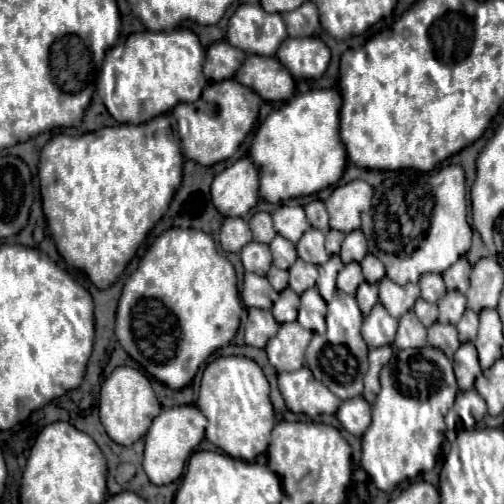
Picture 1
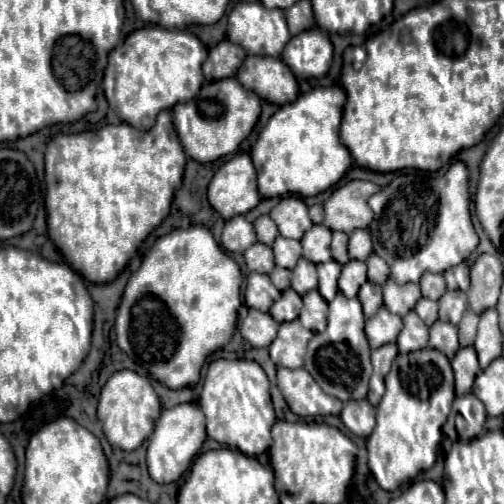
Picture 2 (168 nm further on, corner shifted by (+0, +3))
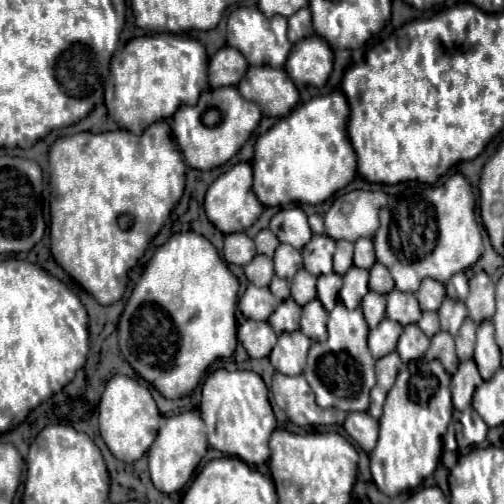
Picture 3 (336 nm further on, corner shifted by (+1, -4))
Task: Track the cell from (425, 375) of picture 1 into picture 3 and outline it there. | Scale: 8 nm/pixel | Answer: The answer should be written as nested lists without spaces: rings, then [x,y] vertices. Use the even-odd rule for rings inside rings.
[[[425,360],[409,362],[397,374],[397,380],[395,380],[393,388],[387,394],[383,416],[379,420],[377,446],[369,454],[373,480],[375,480],[377,488],[383,494],[397,496],[397,494],[401,494],[405,490],[413,490],[427,476],[431,476],[435,472],[435,468],[439,464],[439,458],[441,458],[443,436],[447,432],[449,422],[454,423],[456,441],[459,440],[457,438],[459,422],[457,422],[454,415],[455,412],[465,412],[465,410],[453,410],[449,380],[451,380],[451,376],[443,370],[439,360],[433,360],[433,362],[425,362]],[[433,388],[435,388],[435,396],[433,396]],[[433,410],[435,410],[435,416],[433,416]],[[451,412],[453,412],[452,420]]]

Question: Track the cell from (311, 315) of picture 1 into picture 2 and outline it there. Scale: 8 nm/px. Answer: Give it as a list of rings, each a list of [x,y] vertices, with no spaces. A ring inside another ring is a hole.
[[[314,289],[310,293],[306,293],[304,297],[304,307],[300,313],[300,321],[304,327],[314,329],[314,331],[322,331],[326,329],[326,315],[328,315],[328,303],[324,301],[324,297]]]

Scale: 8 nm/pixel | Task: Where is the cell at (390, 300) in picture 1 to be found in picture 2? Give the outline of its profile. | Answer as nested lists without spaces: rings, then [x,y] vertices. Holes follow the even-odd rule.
[[[388,279],[384,289],[384,305],[386,309],[390,309],[392,313],[404,317],[408,311],[414,309],[414,305],[418,303],[420,295],[420,285],[418,283],[404,283],[398,285],[394,279]]]

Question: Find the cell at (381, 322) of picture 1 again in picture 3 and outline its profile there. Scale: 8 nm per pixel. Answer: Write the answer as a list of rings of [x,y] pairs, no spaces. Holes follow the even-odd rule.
[[[389,318],[381,320],[381,324],[375,330],[369,332],[369,350],[371,350],[373,358],[377,360],[377,358],[393,352],[395,346],[397,346],[397,340],[401,336],[401,332],[403,332],[401,324],[393,322]]]

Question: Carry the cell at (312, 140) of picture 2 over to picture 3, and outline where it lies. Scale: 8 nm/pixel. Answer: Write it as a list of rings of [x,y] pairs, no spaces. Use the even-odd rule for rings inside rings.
[[[343,92],[311,98],[261,134],[253,156],[253,190],[265,206],[291,202],[321,204],[345,188],[357,172],[357,156],[347,134],[349,104]]]

